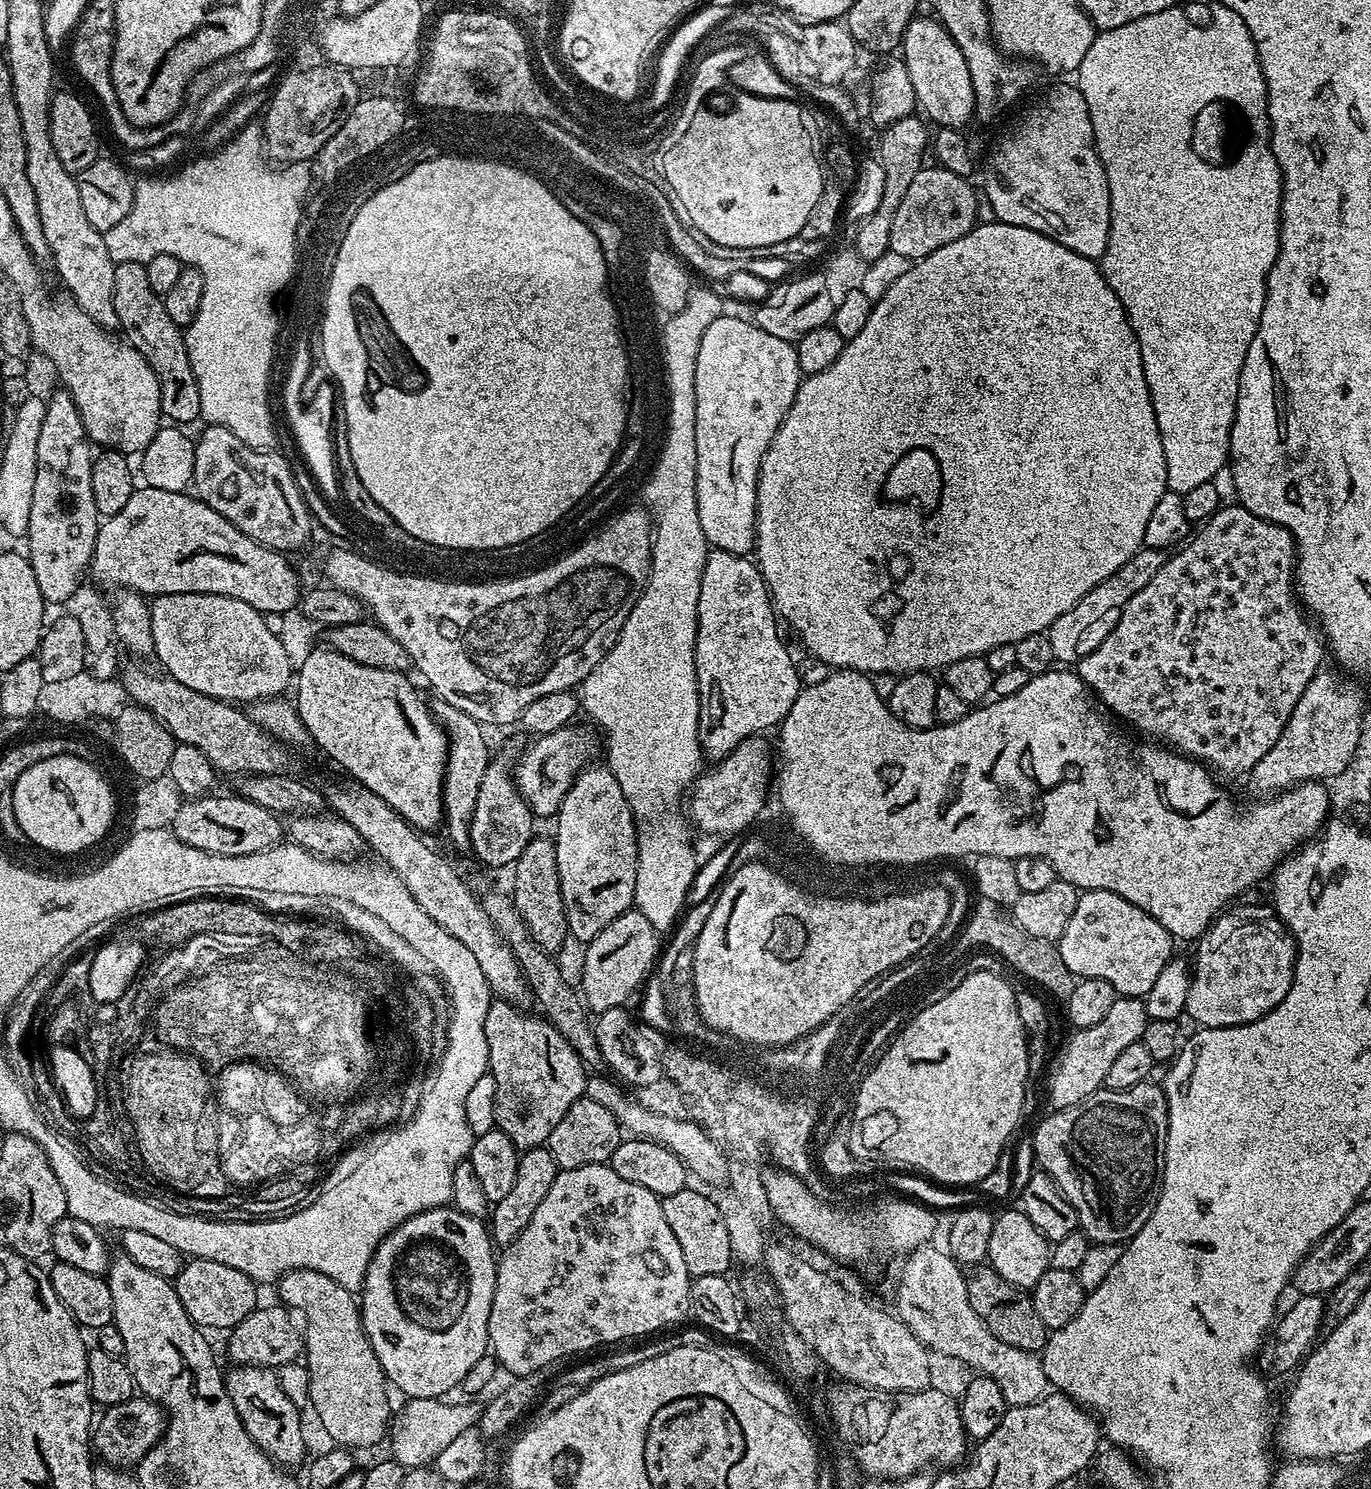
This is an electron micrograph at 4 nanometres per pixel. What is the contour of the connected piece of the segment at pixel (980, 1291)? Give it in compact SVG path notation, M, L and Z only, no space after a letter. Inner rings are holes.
M976 1266L967 1273L966 1294L970 1294L970 1306L974 1306L974 1314L986 1322L994 1338L1006 1342L1006 1346L1018 1346L1018 1350L1043 1353L1050 1332L1038 1314L1034 1314L1031 1295L1025 1289L1006 1282L1006 1278L1002 1278L1002 1274L990 1266Z

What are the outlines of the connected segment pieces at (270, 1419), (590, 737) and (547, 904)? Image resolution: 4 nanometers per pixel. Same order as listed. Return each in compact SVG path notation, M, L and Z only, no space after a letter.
M232 1366L229 1369L224 1377L224 1385L246 1434L250 1434L250 1438L275 1464L288 1470L292 1470L295 1464L303 1465L306 1455L304 1424L300 1421L302 1412L294 1406L294 1402L290 1402L290 1398L286 1398L286 1394L282 1394L275 1371L251 1366Z
M567 726L554 730L553 733L546 733L544 736L536 736L532 740L533 744L515 761L516 789L536 818L555 817L562 798L570 790L573 781L593 763L592 755L596 752L597 733L591 727L590 729L574 727Z
M533 837L514 863L512 872L514 880L510 895L513 907L522 914L532 940L545 952L555 953L568 936L565 904L562 902L561 884L558 882L555 843L549 837L548 839Z

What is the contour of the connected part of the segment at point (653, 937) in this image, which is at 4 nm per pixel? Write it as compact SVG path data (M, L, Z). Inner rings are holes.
M629 910L614 918L614 922L610 922L602 934L587 941L585 966L578 983L583 1003L596 1014L627 1005L627 1000L635 992L637 995L638 989L652 972L662 948L660 940L654 926L650 926L650 922L646 922L638 911Z

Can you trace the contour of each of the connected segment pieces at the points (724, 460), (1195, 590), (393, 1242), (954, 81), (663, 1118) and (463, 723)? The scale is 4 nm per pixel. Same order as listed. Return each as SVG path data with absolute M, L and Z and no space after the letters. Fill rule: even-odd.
M725 314L719 316L706 334L702 334L702 346L698 346L698 366L694 370L694 394L696 395L696 445L698 446L698 466L696 467L696 493L698 494L698 522L702 526L702 534L707 538L712 548L721 548L730 554L748 556L753 551L756 543L756 487L758 486L758 474L764 461L764 455L768 453L768 447L772 445L774 434L782 426L790 406L794 402L794 394L798 394L798 386L802 379L796 344L791 340L774 338L774 334L766 334L751 319L739 320L736 316Z
M1232 502L1229 508L1219 507L1213 516L1203 522L1200 529L1202 530L1196 537L1193 535L1183 547L1173 551L1165 559L1162 570L1158 570L1157 576L1144 589L1138 590L1138 594L1134 594L1130 602L1126 602L1122 618L1118 618L1118 626L1114 626L1114 630L1106 634L1106 642L1080 658L1074 671L1082 678L1084 685L1092 689L1097 701L1125 725L1133 724L1138 731L1148 735L1145 737L1163 742L1180 755L1198 760L1209 769L1217 768L1224 776L1240 776L1243 772L1244 775L1251 773L1266 750L1270 750L1270 746L1278 742L1286 722L1290 722L1290 714L1294 714L1294 706L1298 706L1298 698L1302 698L1302 690L1306 690L1316 673L1321 671L1323 664L1320 663L1324 656L1326 660L1326 644L1322 639L1321 629L1310 619L1296 595L1296 543L1287 528L1258 518L1258 514L1250 514L1250 510L1246 510L1238 502Z
M445 1206L443 1208L431 1208L425 1212L419 1212L406 1218L373 1250L369 1268L365 1272L365 1280L362 1291L358 1296L360 1305L360 1317L364 1323L366 1334L370 1338L370 1346L374 1346L374 1354L378 1354L378 1362L382 1366L387 1383L393 1389L405 1392L405 1397L417 1400L426 1398L435 1400L447 1397L447 1392L459 1389L464 1383L466 1374L478 1358L482 1358L489 1351L488 1323L490 1322L490 1306L494 1302L494 1290L496 1289L496 1262L497 1253L494 1251L494 1241L486 1227L485 1221L476 1216L462 1214L458 1209Z
M917 15L906 26L902 59L913 82L919 111L933 125L964 130L967 129L968 119L971 121L974 116L976 84L970 82L970 69L966 67L966 58L962 58L962 50L958 50L958 42L950 38L939 20L928 16Z
M589 1077L585 1081L585 1097L598 1102L604 1109L610 1110L623 1131L637 1139L652 1140L660 1145L666 1145L676 1157L683 1161L684 1167L688 1169L695 1179L697 1177L706 1182L717 1182L716 1184L725 1181L730 1165L729 1158L727 1159L725 1156L727 1153L723 1145L709 1136L708 1132L700 1124L688 1118L682 1120L650 1110L648 1107L642 1106L626 1096L618 1088L620 1086L615 1081L612 1081L609 1077L606 1078Z
M437 699L431 705L430 711L440 722L445 736L448 737L448 765L444 768L444 802L446 805L446 828L448 824L448 836L458 851L469 851L468 826L475 810L475 799L478 798L478 790L481 789L482 776L486 774L486 768L490 759L488 752L488 740L484 737L485 725L480 724L470 714L462 714L454 706L450 706L445 700Z

